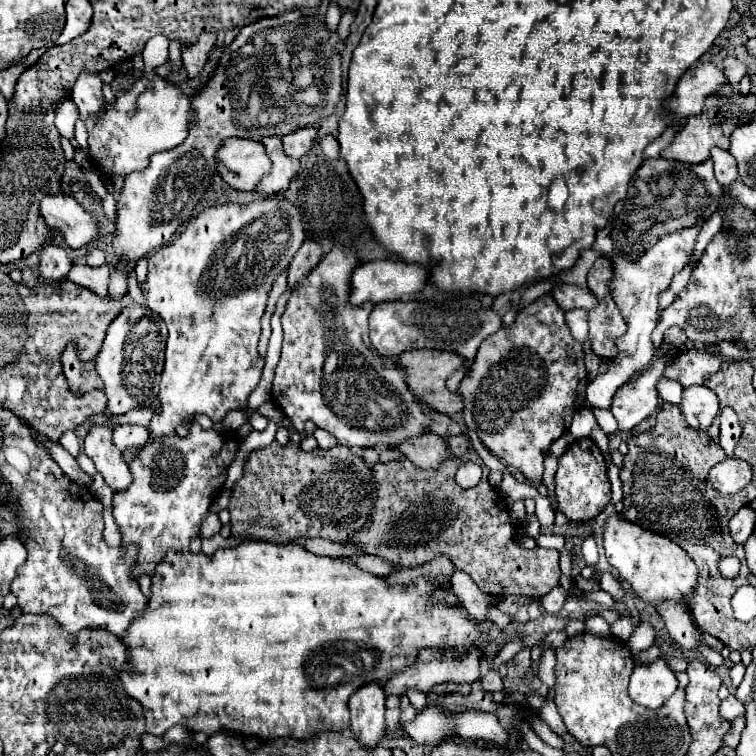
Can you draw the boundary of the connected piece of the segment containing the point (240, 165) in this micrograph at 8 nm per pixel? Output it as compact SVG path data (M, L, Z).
M226 138L216 152L218 174L236 190L254 190L264 174L270 172L270 160L264 146L254 140Z

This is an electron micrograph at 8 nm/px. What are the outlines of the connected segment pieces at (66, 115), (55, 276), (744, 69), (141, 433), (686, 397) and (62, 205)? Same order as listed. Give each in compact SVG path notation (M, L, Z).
M64 100L64 104L56 104L56 128L64 138L74 140L76 120L78 120L78 108L72 100Z
M46 242L40 248L40 272L46 280L52 280L52 282L66 280L70 268L72 268L72 260L68 258L64 248L52 242Z
M724 58L722 64L720 64L720 68L722 68L724 76L728 78L728 82L732 82L732 84L738 84L744 74L750 74L748 66L744 62L736 60L736 58Z
M132 424L114 428L114 444L120 452L124 452L126 448L138 448L144 444L144 440L148 440L148 428Z
M702 384L684 388L680 410L690 428L708 430L712 426L712 420L720 412L718 396L710 388L704 388Z
M44 196L40 204L40 212L50 228L56 228L70 248L82 248L98 238L98 222L96 216L84 210L74 198L60 196Z

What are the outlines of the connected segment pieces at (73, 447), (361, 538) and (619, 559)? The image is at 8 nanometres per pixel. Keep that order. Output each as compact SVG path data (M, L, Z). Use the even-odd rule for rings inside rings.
M74 431L65 432L59 443L74 457L80 453L80 445Z
M470 448L464 458L448 458L438 468L430 468L430 470L414 466L408 458L400 458L388 464L378 462L372 466L372 472L374 472L374 482L378 492L374 508L372 508L372 516L366 520L366 524L360 530L356 530L350 536L350 542L356 544L362 554L384 558L396 570L416 568L434 560L436 556L448 556L458 570L470 574L472 580L478 584L478 588L490 596L518 594L518 596L542 598L554 586L558 586L560 554L556 550L546 550L546 548L536 548L536 552L526 550L516 542L516 528L510 522L508 504L498 494L498 490L494 490L488 484L488 468L474 448ZM464 460L476 462L478 466L482 466L482 472L484 472L480 484L470 490L462 490L454 480L456 470Z
M610 516L604 524L604 550L608 562L620 572L622 580L628 582L642 600L650 604L674 600L688 608L688 600L692 598L696 584L696 566L678 544L620 516Z

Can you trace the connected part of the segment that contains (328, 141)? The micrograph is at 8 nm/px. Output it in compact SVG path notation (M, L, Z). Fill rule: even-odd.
M326 136L322 142L320 142L320 146L322 146L322 152L328 156L328 158L338 158L340 156L340 144L338 144L338 140L334 138L334 136Z

